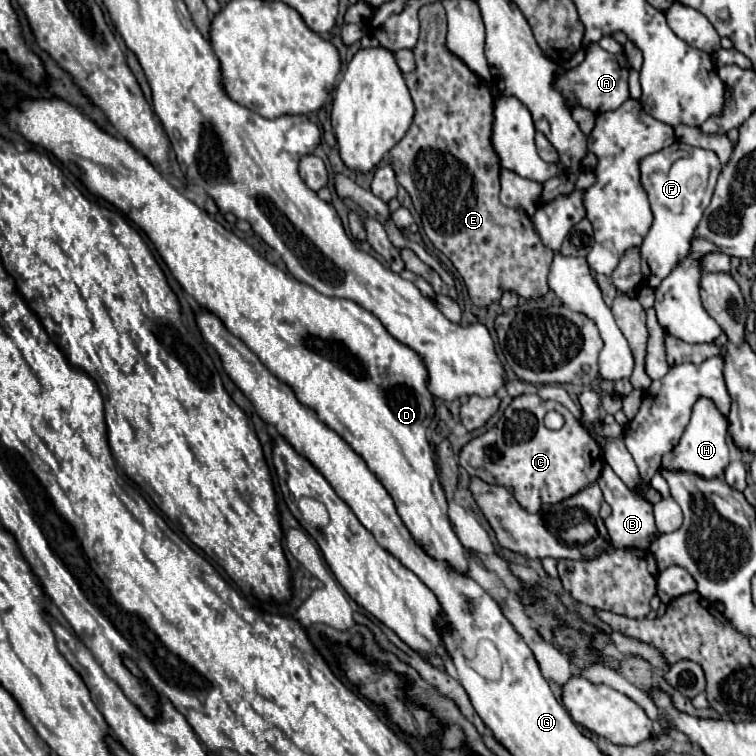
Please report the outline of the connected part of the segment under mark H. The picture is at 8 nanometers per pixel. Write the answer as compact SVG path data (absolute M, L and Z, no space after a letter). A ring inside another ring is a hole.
M701 396L693 404L691 420L679 440L679 444L663 456L663 468L691 470L703 478L717 478L729 464L729 440L727 440L727 418L719 412L713 400Z

